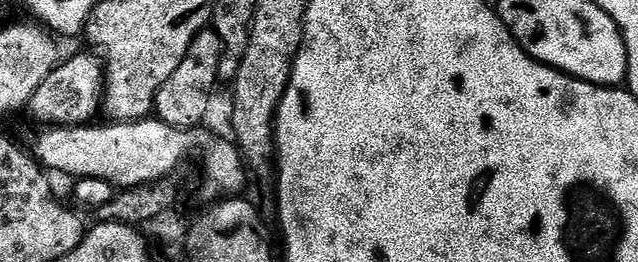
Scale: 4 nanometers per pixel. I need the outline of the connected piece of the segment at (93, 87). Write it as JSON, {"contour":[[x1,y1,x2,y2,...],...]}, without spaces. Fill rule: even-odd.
{"contour":[[97,54,74,55,71,59,63,58,48,77,44,77,44,85,36,89,28,104,28,112,34,119,46,123,42,125,86,125,94,119,104,107,106,94,106,69,103,60]]}

